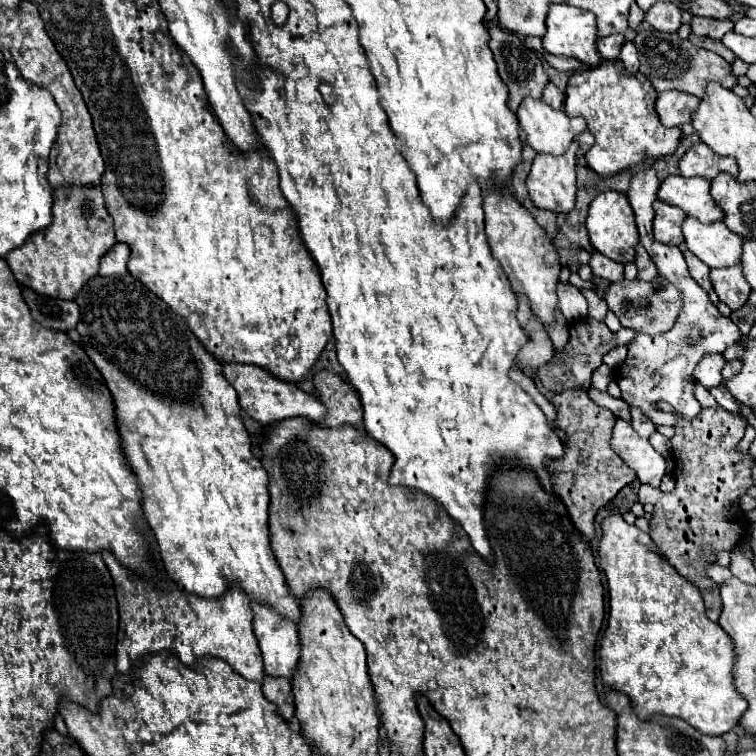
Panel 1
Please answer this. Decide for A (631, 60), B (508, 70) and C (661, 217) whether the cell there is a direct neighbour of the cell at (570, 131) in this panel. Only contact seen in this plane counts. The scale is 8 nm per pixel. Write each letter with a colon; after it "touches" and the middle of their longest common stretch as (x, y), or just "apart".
A: apart
B: touches (525, 97)
C: apart

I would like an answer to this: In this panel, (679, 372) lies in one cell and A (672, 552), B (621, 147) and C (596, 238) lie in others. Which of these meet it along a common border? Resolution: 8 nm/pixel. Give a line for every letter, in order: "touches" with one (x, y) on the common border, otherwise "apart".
A: touches (686, 417)
B: touches (643, 162)
C: touches (633, 216)

